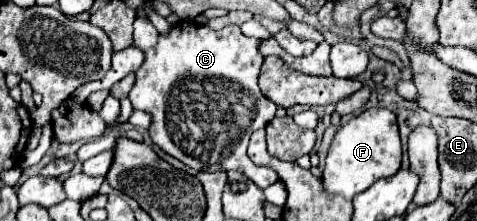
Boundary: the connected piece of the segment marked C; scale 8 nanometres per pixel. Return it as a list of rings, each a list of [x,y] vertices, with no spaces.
[[[138,16],[136,22],[134,22],[134,46],[144,52],[144,62],[142,62],[140,70],[136,72],[136,84],[134,84],[134,88],[130,90],[130,96],[128,96],[128,98],[130,98],[130,102],[132,102],[132,106],[134,106],[136,110],[144,110],[144,112],[152,114],[152,126],[150,126],[150,138],[152,138],[152,142],[154,142],[156,146],[160,146],[166,154],[174,156],[176,160],[184,162],[186,166],[190,166],[190,168],[194,168],[194,170],[198,170],[198,172],[230,172],[230,170],[238,170],[238,172],[242,172],[244,176],[248,176],[258,188],[266,188],[266,186],[270,186],[272,182],[276,182],[276,180],[278,180],[278,174],[276,174],[272,168],[256,166],[256,164],[248,158],[248,154],[246,154],[250,134],[252,134],[254,130],[264,128],[264,126],[274,118],[274,112],[276,112],[276,108],[278,108],[278,106],[276,106],[272,100],[268,100],[268,98],[260,92],[260,88],[258,88],[258,74],[260,74],[260,66],[262,66],[262,62],[264,62],[264,56],[260,54],[260,44],[262,44],[262,40],[244,36],[244,34],[240,32],[240,26],[226,26],[226,28],[222,28],[222,30],[212,30],[212,28],[208,28],[208,26],[204,26],[204,24],[194,24],[194,22],[182,22],[182,24],[174,26],[168,36],[162,36],[162,34],[156,32],[156,28],[154,28],[148,20],[144,20],[144,18]]]

